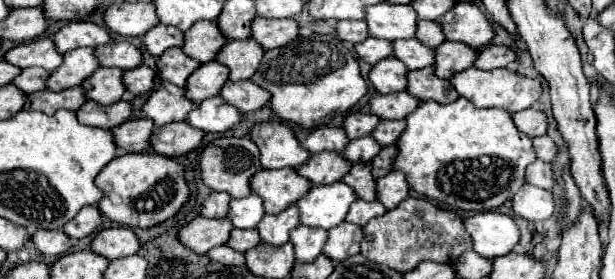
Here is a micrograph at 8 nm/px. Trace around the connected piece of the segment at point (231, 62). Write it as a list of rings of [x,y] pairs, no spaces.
[[[230,40],[222,52],[218,52],[216,62],[230,68],[230,80],[250,80],[260,66],[264,48],[256,40]]]

